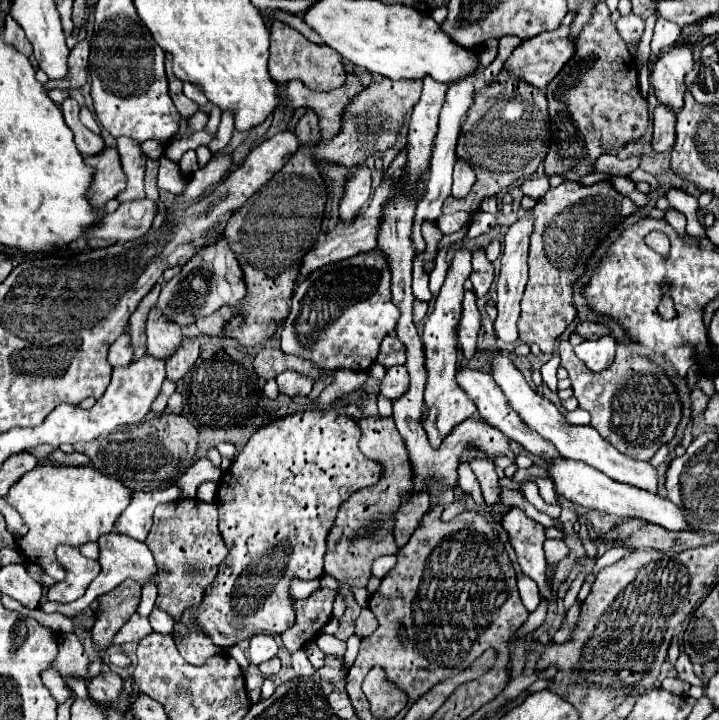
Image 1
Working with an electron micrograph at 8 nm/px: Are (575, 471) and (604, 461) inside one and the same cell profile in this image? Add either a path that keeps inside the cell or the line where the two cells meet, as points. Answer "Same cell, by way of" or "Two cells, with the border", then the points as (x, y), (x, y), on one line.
Two cells, with the border (562, 458), (585, 462), (588, 466), (597, 468), (612, 480), (616, 480), (616, 482), (624, 482), (624, 484), (636, 486)

